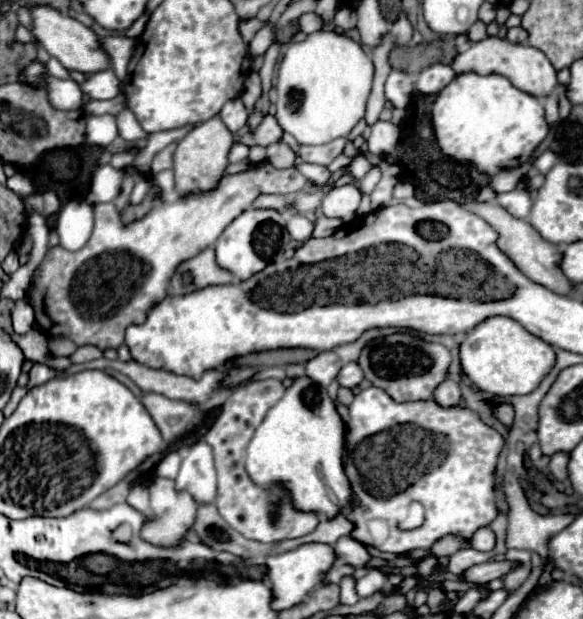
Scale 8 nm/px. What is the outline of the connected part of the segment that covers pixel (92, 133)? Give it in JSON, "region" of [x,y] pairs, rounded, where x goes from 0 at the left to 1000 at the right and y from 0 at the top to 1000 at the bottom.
{"region":[[[173,186],[173,189],[149,192],[149,231],[153,234],[184,237],[201,218],[204,212],[201,212],[201,195],[194,186]]]}

